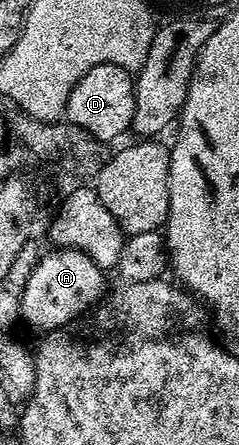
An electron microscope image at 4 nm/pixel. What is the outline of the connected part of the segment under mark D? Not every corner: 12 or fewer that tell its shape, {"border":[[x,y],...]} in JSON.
{"border":[[101,63],[65,118],[101,141],[131,130],[135,76]]}

